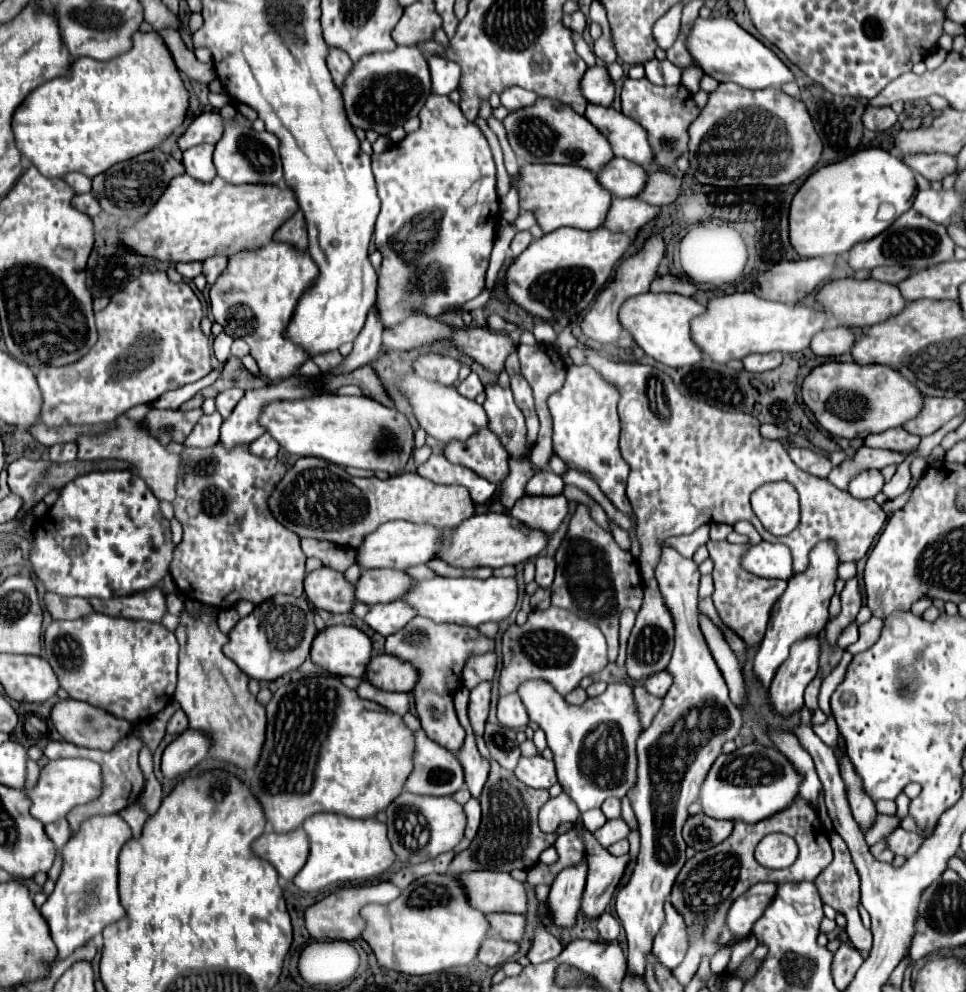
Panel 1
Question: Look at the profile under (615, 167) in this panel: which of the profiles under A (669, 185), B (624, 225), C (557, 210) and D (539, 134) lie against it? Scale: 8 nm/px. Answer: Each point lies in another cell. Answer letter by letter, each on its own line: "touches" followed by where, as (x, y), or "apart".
A: touches (644, 185)
B: touches (624, 197)
C: touches (603, 186)
D: touches (604, 165)

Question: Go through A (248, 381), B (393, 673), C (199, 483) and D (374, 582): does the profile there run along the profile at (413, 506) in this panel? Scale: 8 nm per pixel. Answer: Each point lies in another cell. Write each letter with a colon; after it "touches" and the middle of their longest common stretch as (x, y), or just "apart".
A: apart
B: apart
C: touches (275, 516)
D: apart

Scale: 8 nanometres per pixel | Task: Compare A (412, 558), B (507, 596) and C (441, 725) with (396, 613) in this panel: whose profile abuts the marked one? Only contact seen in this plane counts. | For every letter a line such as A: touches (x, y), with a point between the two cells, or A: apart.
A: apart
B: touches (410, 605)
C: touches (402, 627)

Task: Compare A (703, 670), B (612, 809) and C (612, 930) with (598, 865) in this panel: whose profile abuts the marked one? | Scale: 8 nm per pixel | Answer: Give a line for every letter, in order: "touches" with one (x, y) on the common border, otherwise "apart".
A: touches (614, 895)
B: apart
C: touches (601, 914)

